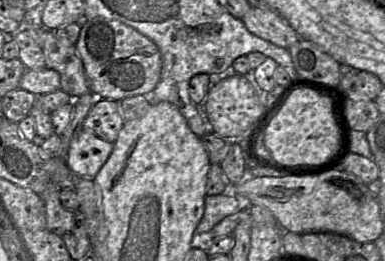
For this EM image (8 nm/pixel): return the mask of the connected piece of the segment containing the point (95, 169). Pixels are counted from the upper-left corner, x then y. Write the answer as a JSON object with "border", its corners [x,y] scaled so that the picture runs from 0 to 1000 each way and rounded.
{"border":[[[213,487],[184,533],[169,582],[169,621],[197,670],[244,686],[275,625],[296,548],[249,521],[236,494]]]}

